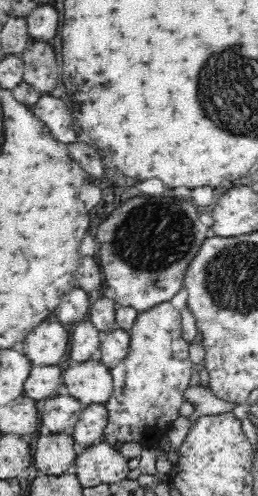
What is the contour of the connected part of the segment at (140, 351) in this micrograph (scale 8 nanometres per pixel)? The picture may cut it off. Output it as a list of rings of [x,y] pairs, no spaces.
[[[170,301],[140,312],[131,327],[127,356],[110,369],[113,392],[108,402],[108,423],[104,437],[111,445],[116,442],[138,442],[145,448],[158,448],[160,440],[179,416],[185,390],[193,374],[189,360],[191,346],[181,336],[182,316]]]

